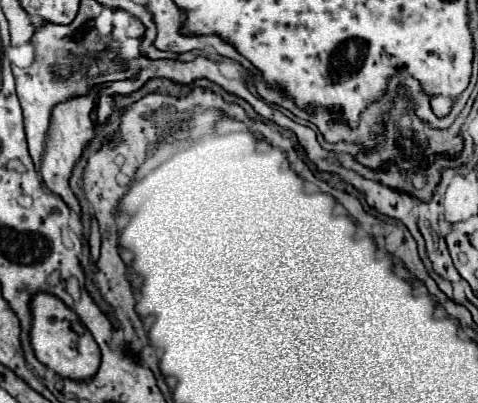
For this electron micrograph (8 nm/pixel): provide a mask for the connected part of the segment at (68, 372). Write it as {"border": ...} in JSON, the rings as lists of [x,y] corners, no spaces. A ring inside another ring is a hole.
{"border":[[[47,292],[33,294],[31,302],[31,314],[33,314],[33,326],[31,326],[31,346],[41,364],[45,364],[49,370],[73,378],[73,380],[85,380],[91,378],[101,362],[99,346],[89,334],[89,330],[83,326],[79,316],[65,306],[59,298]]]}

